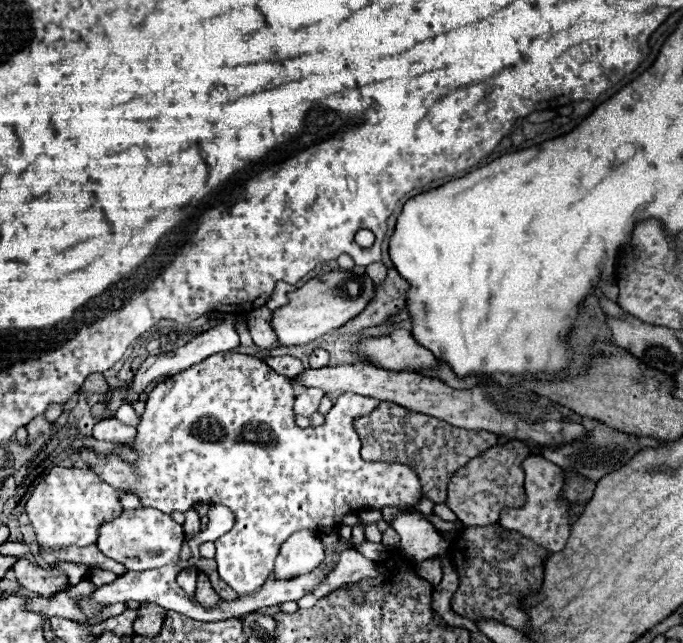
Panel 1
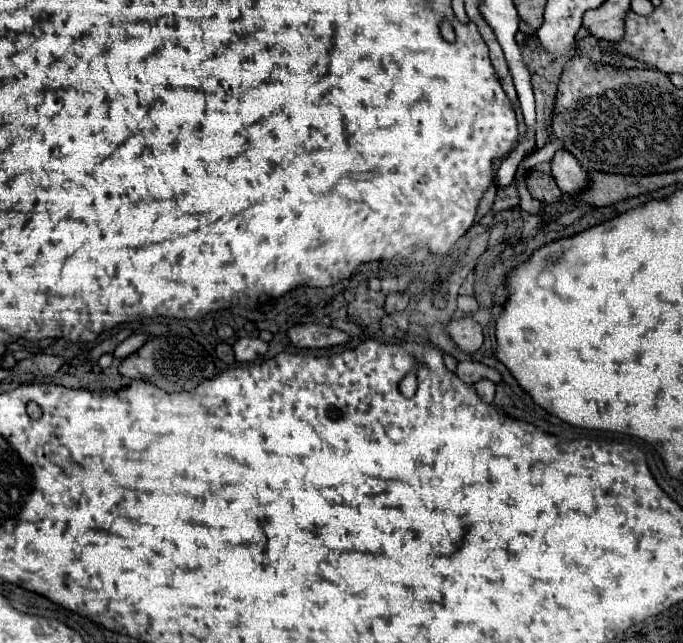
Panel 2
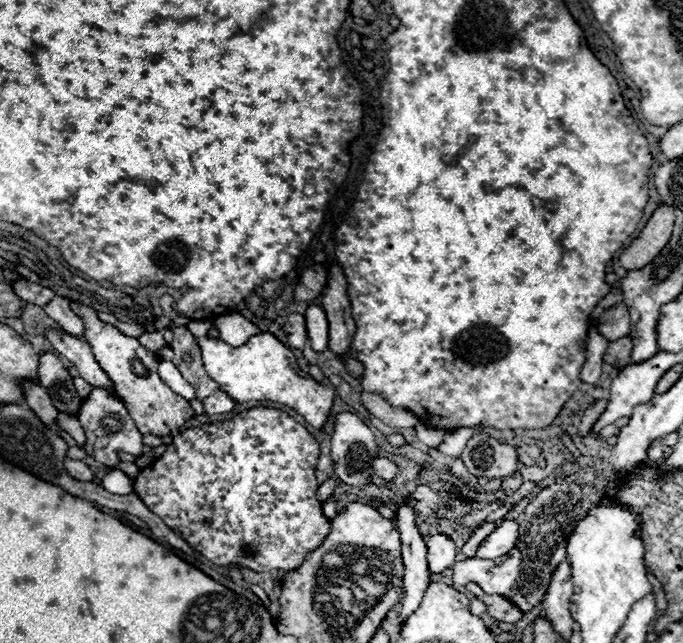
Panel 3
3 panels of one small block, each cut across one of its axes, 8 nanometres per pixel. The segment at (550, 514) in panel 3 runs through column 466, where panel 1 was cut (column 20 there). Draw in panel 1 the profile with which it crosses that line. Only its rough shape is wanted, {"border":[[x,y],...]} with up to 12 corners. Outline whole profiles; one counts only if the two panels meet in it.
{"border":[[26,558],[14,564],[18,582],[44,598],[70,586],[60,568],[46,570]]}

